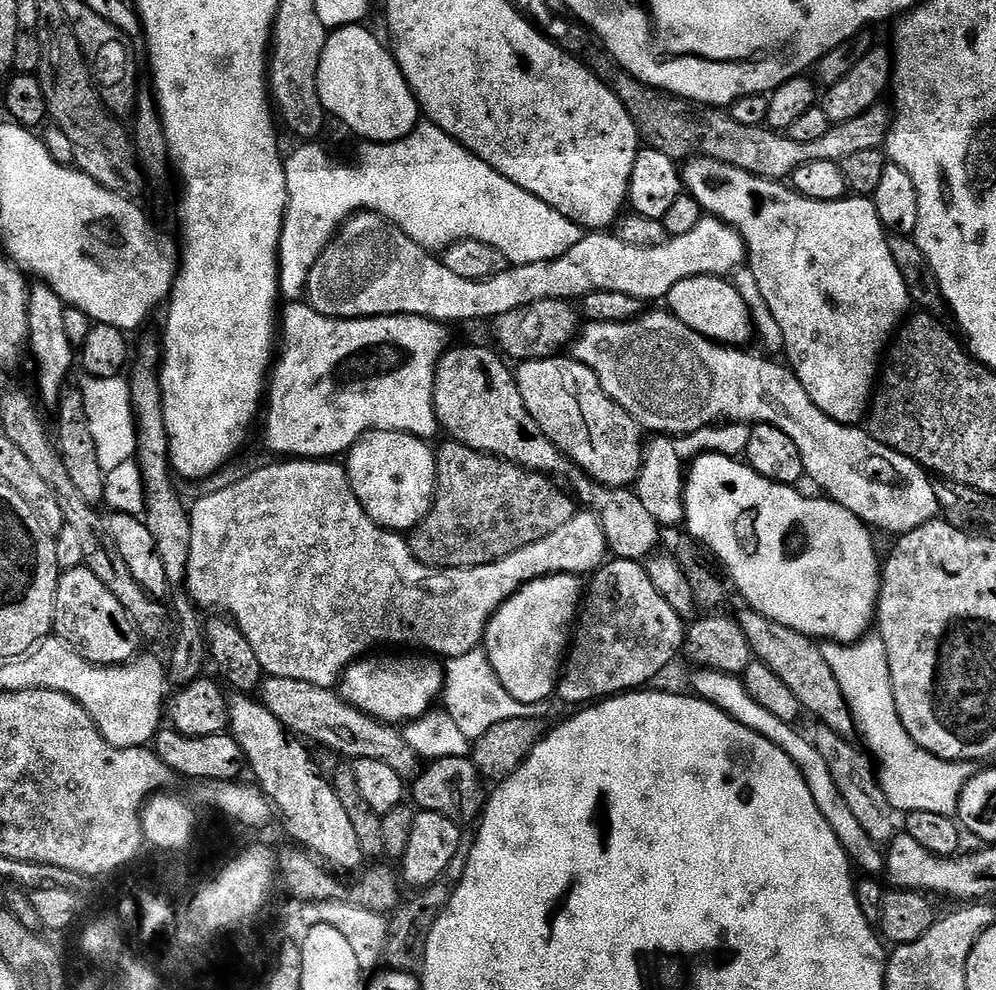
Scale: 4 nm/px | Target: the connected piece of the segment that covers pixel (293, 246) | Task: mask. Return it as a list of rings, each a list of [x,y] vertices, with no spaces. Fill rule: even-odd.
[[[421,122],[406,138],[389,144],[361,143],[360,153],[353,164],[339,164],[320,142],[304,142],[284,161],[288,205],[284,211],[284,225],[280,235],[280,295],[285,301],[300,302],[305,299],[308,272],[318,262],[326,245],[340,230],[340,225],[358,212],[376,212],[384,220],[396,225],[418,246],[429,250],[449,248],[459,240],[482,242],[494,246],[509,265],[529,264],[557,260],[566,250],[578,246],[582,235],[580,225],[570,222],[558,210],[546,206],[542,198],[534,198],[522,186],[514,186],[510,178],[502,178],[498,170],[486,166],[466,146],[438,126]]]

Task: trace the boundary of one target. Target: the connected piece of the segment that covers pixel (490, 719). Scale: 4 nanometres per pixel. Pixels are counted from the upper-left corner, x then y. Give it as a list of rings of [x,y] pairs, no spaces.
[[[483,647],[470,650],[466,654],[451,657],[444,664],[444,691],[442,693],[442,708],[454,718],[458,730],[466,734],[469,742],[475,742],[490,726],[498,726],[498,722],[506,722],[510,718],[541,719],[546,710],[544,704],[523,704],[518,702],[502,686],[498,674],[494,674],[494,666],[490,666],[490,658],[485,654]]]

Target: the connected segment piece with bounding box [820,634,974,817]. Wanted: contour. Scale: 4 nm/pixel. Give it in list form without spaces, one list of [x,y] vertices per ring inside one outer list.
[[[869,634],[856,641],[855,644],[820,644],[822,658],[830,665],[834,678],[838,678],[838,686],[842,686],[842,694],[846,694],[846,702],[850,706],[850,714],[856,723],[859,739],[864,739],[863,747],[867,755],[874,761],[875,771],[886,798],[897,813],[907,814],[918,810],[927,810],[929,814],[942,814],[955,817],[958,813],[958,802],[966,782],[974,775],[971,763],[962,760],[940,760],[926,750],[922,750],[906,734],[906,726],[902,726],[902,718],[898,716],[898,706],[894,706],[894,686],[890,682],[890,662],[886,658],[886,646],[879,634]]]

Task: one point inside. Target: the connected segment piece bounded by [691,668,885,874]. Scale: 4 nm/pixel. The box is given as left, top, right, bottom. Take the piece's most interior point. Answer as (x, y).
(729, 693)

